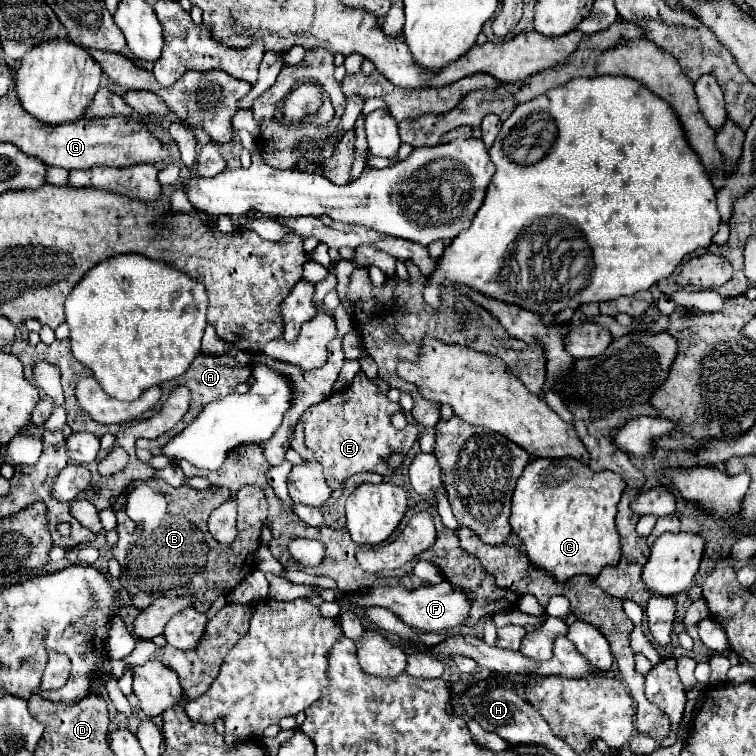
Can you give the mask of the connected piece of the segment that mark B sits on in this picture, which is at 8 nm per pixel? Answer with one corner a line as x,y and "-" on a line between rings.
135,480
127,488
127,502
117,512
117,532
119,540
113,546
113,556
121,566
121,586
127,590
131,604
139,610
149,608
153,600
159,596
181,596
181,594
197,594
199,592
199,610
207,612
211,604
233,590
253,568
253,554
259,548
259,536
263,522
267,520
267,498
259,486
243,486
237,492
237,538
231,544
219,544
209,528
207,520
213,512
213,488
193,490
189,486
173,488
173,492
161,492
153,486
151,480

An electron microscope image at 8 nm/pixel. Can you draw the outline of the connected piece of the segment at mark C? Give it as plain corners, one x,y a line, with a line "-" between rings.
535,458
517,480
509,524
523,542
529,560
551,572
555,580
565,582
577,574
597,576
603,566
617,564
621,558
615,514
623,488
621,476
613,472
595,474
579,460

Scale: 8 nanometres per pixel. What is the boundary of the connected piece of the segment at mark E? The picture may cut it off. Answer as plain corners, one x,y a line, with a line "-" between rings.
359,370
351,386
331,394
327,400
303,412
297,422
291,448
297,450
303,460
317,460
323,466
325,480
333,490
341,480
347,480
359,472
377,472
387,476
391,470
385,470
385,460
393,452
407,454
419,438
417,424
409,424
403,430
397,430
391,424
391,414
399,410
401,406
389,402
379,386

